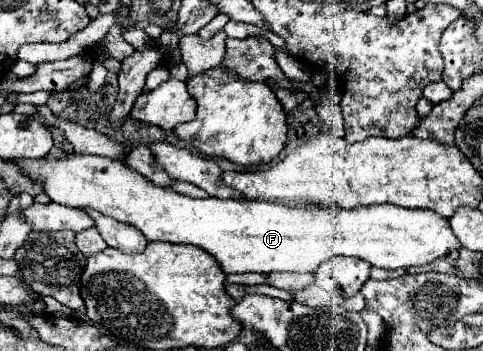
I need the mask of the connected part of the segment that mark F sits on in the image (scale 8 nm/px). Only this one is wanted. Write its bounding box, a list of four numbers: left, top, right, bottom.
[20,154,460,274]

